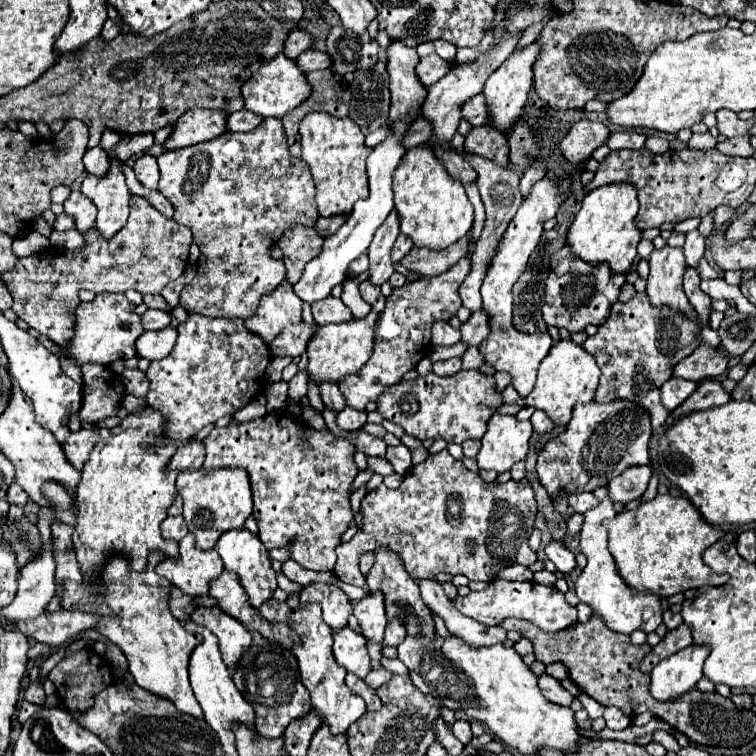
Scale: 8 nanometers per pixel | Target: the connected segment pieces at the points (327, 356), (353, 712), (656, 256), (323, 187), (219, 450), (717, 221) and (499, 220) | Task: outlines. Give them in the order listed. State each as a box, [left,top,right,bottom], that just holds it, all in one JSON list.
[[308,311,378,387],[260,599,366,735],[646,247,698,323],[300,113,372,217],[202,413,358,571],[714,205,736,227],[460,151,522,313]]

